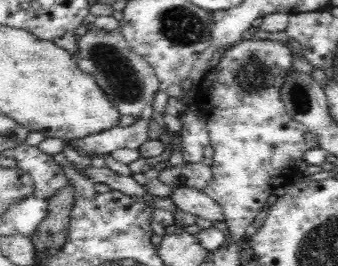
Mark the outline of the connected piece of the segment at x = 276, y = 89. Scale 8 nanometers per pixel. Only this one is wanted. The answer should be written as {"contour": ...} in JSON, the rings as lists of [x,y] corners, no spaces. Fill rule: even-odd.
{"contour":[[[239,39],[235,44],[229,46],[223,53],[223,57],[215,67],[209,68],[207,74],[201,79],[201,84],[198,85],[198,89],[193,91],[192,100],[196,104],[199,114],[202,114],[206,119],[206,125],[210,133],[210,145],[214,152],[212,155],[213,163],[210,168],[212,171],[211,181],[202,189],[210,198],[213,198],[215,202],[219,203],[224,212],[226,222],[224,228],[229,236],[235,236],[242,238],[243,235],[251,231],[251,224],[254,218],[259,214],[262,207],[269,204],[271,199],[274,198],[274,191],[277,187],[281,187],[289,183],[289,180],[300,176],[300,171],[304,169],[305,161],[303,155],[305,152],[317,147],[316,139],[314,135],[305,128],[305,125],[292,119],[285,108],[283,98],[281,96],[281,89],[284,85],[285,77],[289,74],[293,67],[293,54],[289,46],[281,43],[281,41],[267,39]]]}

